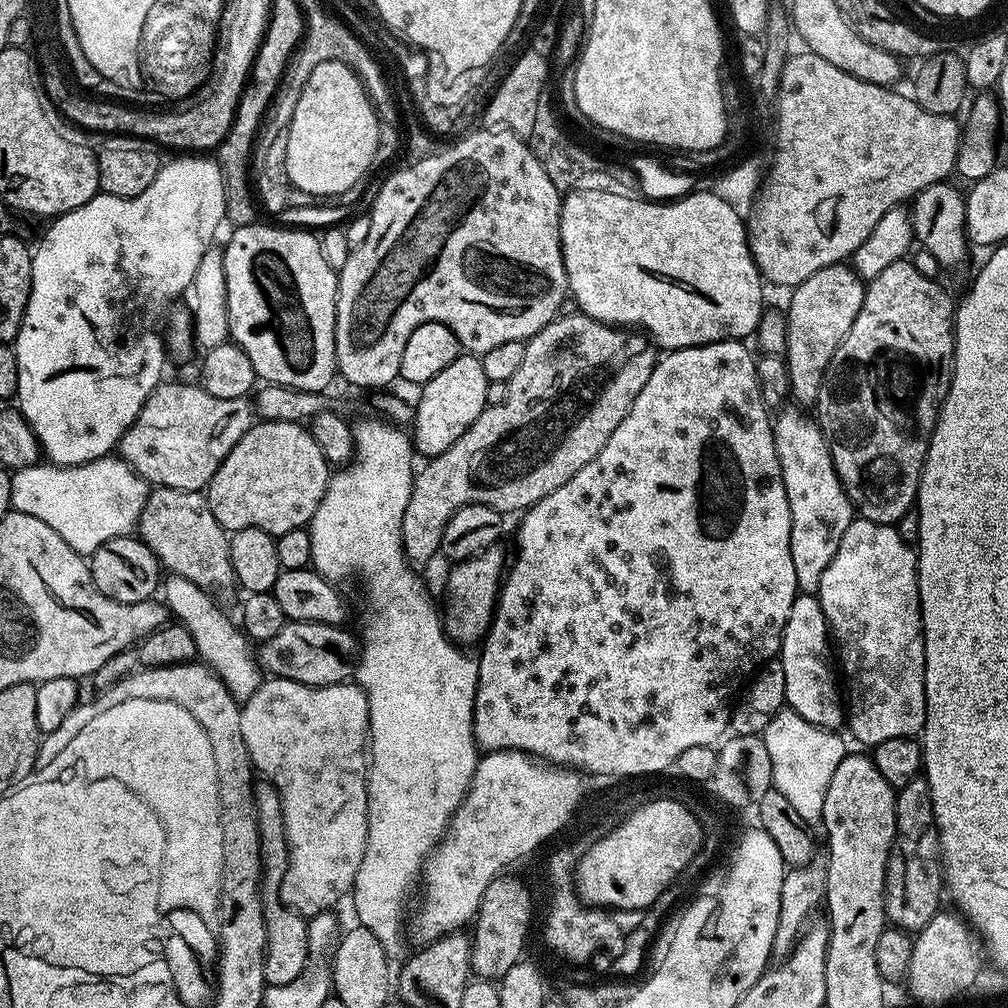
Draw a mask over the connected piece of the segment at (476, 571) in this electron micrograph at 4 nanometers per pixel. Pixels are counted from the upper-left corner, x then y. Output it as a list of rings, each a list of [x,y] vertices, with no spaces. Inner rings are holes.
[[[493,546],[471,560],[453,563],[451,567],[452,573],[448,576],[448,613],[445,611],[442,616],[444,631],[449,640],[461,646],[479,645],[487,636],[494,615],[502,573],[506,568],[504,552],[500,546]]]

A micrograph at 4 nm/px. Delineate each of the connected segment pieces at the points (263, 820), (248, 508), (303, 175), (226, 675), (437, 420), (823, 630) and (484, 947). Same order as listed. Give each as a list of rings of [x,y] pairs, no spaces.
[[[260,778],[252,789],[256,803],[256,817],[260,823],[260,897],[264,902],[266,918],[266,938],[268,945],[264,951],[264,982],[269,989],[286,990],[290,982],[303,972],[307,964],[307,930],[308,920],[287,908],[282,902],[282,878],[286,878],[288,865],[288,839],[286,838],[286,818],[282,814],[282,798],[272,781]]]
[[[269,420],[253,423],[251,430],[233,446],[228,459],[220,464],[214,474],[206,495],[212,505],[214,518],[218,518],[226,530],[251,526],[279,534],[288,532],[292,527],[304,528],[311,521],[324,496],[324,489],[328,487],[329,479],[329,462],[322,454],[319,442],[303,423]]]
[[[331,60],[330,62],[322,62],[322,66],[314,66],[314,70],[310,70],[307,76],[305,76],[302,94],[298,98],[298,106],[294,106],[294,118],[288,123],[287,133],[286,174],[290,178],[290,182],[298,190],[306,190],[306,194],[322,194],[328,197],[330,194],[342,194],[342,190],[350,190],[351,188],[357,187],[361,183],[359,180],[367,174],[368,167],[373,167],[375,152],[378,150],[382,133],[382,121],[377,116],[373,103],[369,100],[368,92],[364,89],[364,83],[357,78],[356,71],[342,62]]]
[[[168,574],[162,580],[162,600],[167,604],[169,613],[176,616],[179,623],[194,638],[196,655],[203,663],[209,665],[213,672],[227,685],[229,692],[236,689],[239,696],[248,699],[258,690],[262,683],[262,669],[254,651],[253,641],[215,604],[213,597],[199,588],[194,582],[175,574]]]
[[[476,354],[457,356],[442,374],[434,374],[434,378],[427,380],[419,389],[420,405],[415,405],[414,423],[410,428],[415,451],[419,455],[421,452],[424,458],[431,458],[454,446],[454,442],[458,442],[458,438],[488,407],[486,390],[489,383],[486,370],[482,370],[482,359]]]
[[[797,595],[794,606],[790,606],[790,618],[784,627],[778,659],[785,671],[787,707],[792,707],[808,724],[817,724],[820,728],[836,728],[839,724],[841,727],[846,720],[846,704],[841,689],[840,692],[836,689],[837,669],[830,655],[828,619],[815,595]]]
[[[501,874],[486,886],[480,908],[474,917],[472,942],[472,972],[481,980],[499,981],[510,966],[521,963],[528,927],[532,924],[532,892],[516,876]]]

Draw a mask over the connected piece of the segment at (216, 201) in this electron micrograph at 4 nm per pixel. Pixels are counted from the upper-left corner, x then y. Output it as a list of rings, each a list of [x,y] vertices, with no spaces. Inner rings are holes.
[[[180,154],[177,157],[177,160],[172,160],[169,164],[168,161],[161,163],[158,178],[154,178],[154,182],[150,182],[150,186],[146,186],[146,190],[142,190],[142,194],[134,198],[123,200],[100,192],[94,198],[90,198],[90,202],[78,206],[78,210],[70,210],[55,217],[49,223],[52,225],[45,230],[40,245],[32,252],[32,289],[14,341],[18,362],[18,386],[14,400],[18,405],[18,411],[24,415],[25,422],[32,427],[36,443],[42,449],[43,455],[45,452],[48,455],[45,457],[61,468],[74,468],[77,464],[85,464],[109,455],[119,445],[125,430],[136,421],[150,394],[162,383],[163,376],[160,375],[164,372],[166,340],[161,333],[160,336],[156,333],[156,327],[159,324],[161,327],[170,305],[176,302],[171,300],[178,299],[180,295],[183,297],[191,289],[198,262],[202,262],[202,254],[206,254],[206,250],[213,247],[215,240],[212,239],[215,238],[220,223],[225,223],[226,190],[219,163],[204,154]]]

